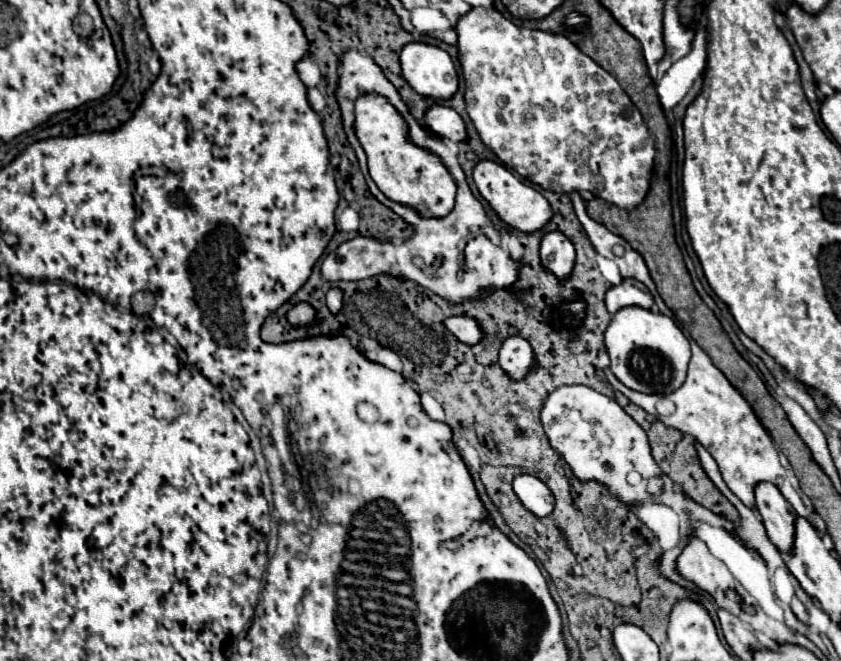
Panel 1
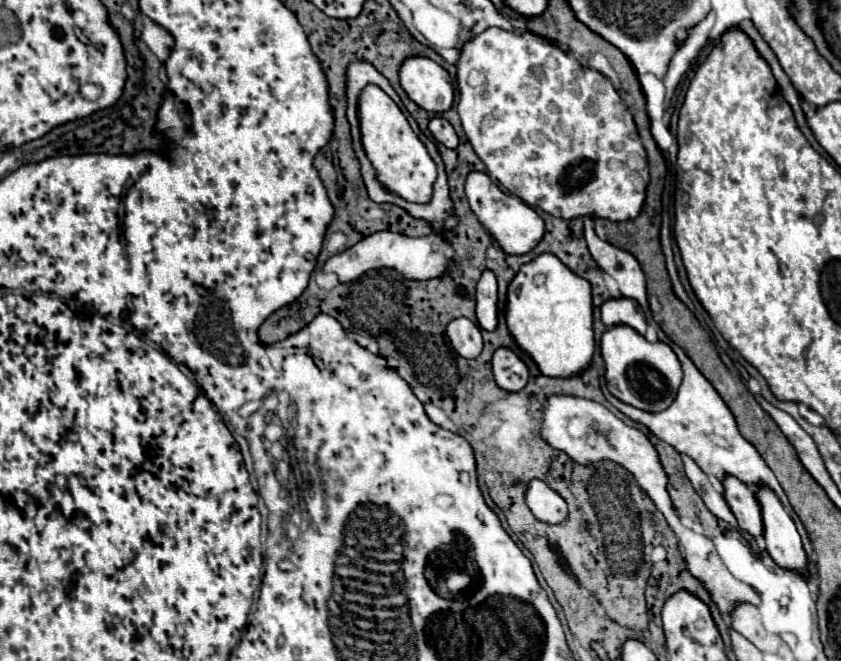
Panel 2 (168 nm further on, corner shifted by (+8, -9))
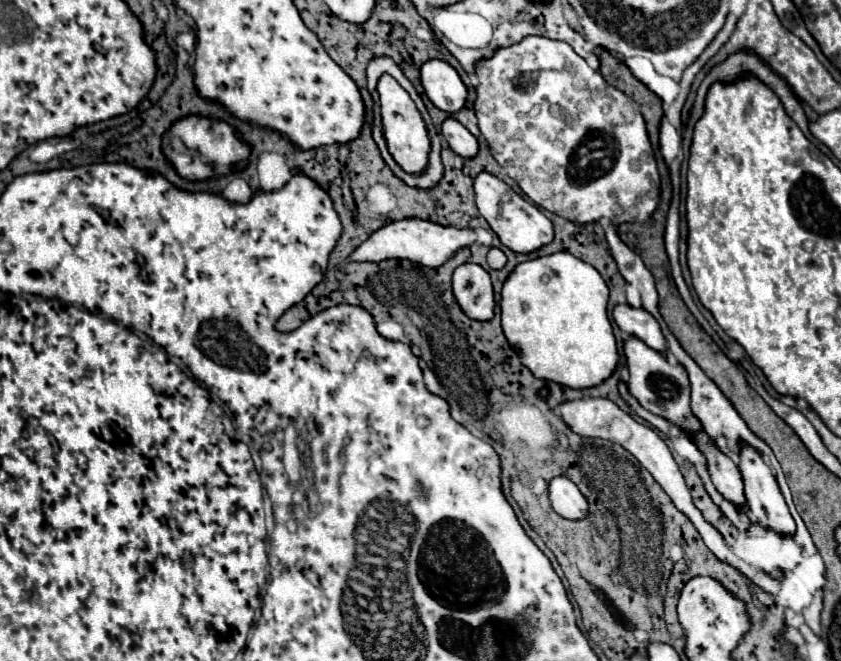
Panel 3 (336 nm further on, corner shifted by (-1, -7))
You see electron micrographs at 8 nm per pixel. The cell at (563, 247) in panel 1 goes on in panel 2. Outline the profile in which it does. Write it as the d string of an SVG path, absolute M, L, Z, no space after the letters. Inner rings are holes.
M554 254L536 256L510 282L506 322L518 346L532 356L542 374L568 378L590 366L594 354L590 284L566 268Z

